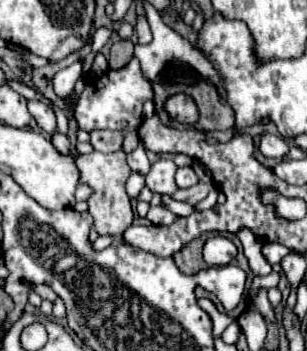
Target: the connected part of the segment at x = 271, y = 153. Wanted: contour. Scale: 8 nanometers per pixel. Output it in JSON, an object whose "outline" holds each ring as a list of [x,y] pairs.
{"outline":[[[262,133],[262,139],[260,139],[260,153],[264,155],[264,157],[276,157],[276,159],[280,159],[282,155],[286,155],[286,151],[288,151],[288,145],[284,143],[284,139],[282,137],[278,137],[278,135],[270,135],[270,133]]]}

